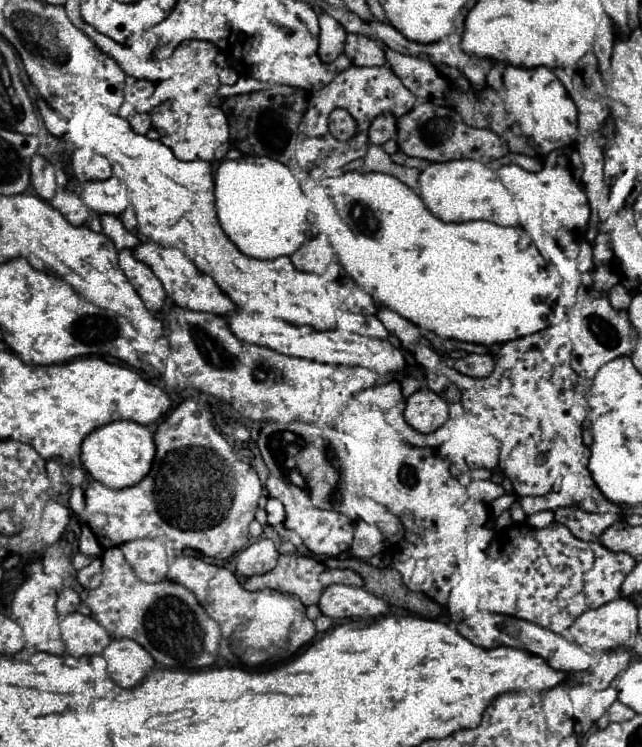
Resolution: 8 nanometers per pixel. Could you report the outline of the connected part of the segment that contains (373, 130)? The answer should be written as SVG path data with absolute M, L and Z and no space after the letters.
M382 114L378 118L372 120L370 130L368 130L368 138L372 144L386 144L388 140L392 140L396 134L396 118L390 114Z

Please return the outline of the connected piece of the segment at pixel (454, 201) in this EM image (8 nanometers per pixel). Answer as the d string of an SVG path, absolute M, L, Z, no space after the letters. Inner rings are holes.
M480 160L430 162L430 166L420 174L420 196L428 210L444 222L490 220L500 226L518 226L512 196L506 192L498 174Z

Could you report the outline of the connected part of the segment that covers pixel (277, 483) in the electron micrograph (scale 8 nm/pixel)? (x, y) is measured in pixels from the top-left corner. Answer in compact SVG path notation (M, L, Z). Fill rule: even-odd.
M276 476L268 478L266 490L268 490L268 496L278 498L284 504L284 508L286 508L286 520L284 520L286 528L298 532L308 550L312 550L314 554L322 554L322 556L338 556L340 552L346 552L350 548L352 536L354 536L354 522L348 516L344 516L342 512L336 512L336 510L318 510L318 508L300 510L300 508L296 508L288 484L282 478L276 478Z

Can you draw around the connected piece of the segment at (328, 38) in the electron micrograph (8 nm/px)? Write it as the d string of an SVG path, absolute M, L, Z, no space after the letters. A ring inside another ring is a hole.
M320 14L320 60L330 64L334 62L342 50L344 50L344 42L346 42L346 30L328 14Z

